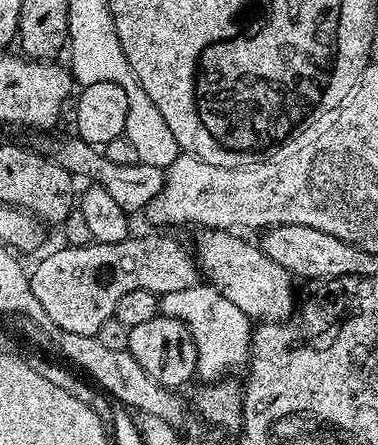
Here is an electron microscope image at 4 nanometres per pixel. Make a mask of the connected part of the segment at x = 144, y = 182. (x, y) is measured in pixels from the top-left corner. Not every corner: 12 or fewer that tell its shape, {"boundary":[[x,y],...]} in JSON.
{"boundary":[[77,136],[42,149],[72,176],[104,186],[128,212],[144,211],[164,167],[113,164]]}

